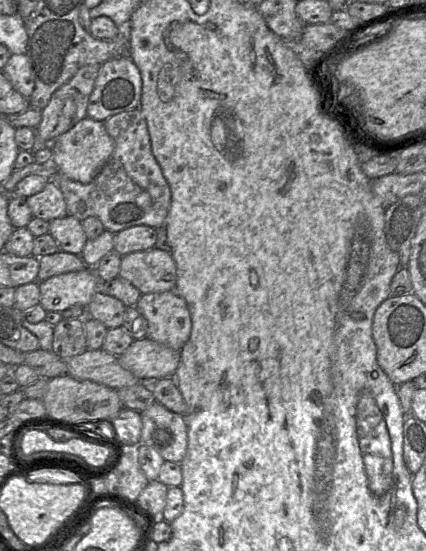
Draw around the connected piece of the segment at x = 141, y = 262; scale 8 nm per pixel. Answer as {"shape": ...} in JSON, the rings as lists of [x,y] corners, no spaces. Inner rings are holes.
{"shape":[[[153,247],[123,255],[119,276],[147,294],[175,291],[177,270],[171,253]]]}

